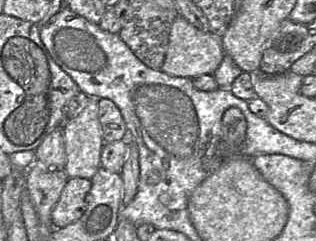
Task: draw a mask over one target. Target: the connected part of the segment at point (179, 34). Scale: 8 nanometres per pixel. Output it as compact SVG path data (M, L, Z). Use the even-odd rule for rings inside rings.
M182 16L172 24L168 49L161 70L176 77L195 78L201 75L213 75L225 56L222 38L212 32L203 32Z

